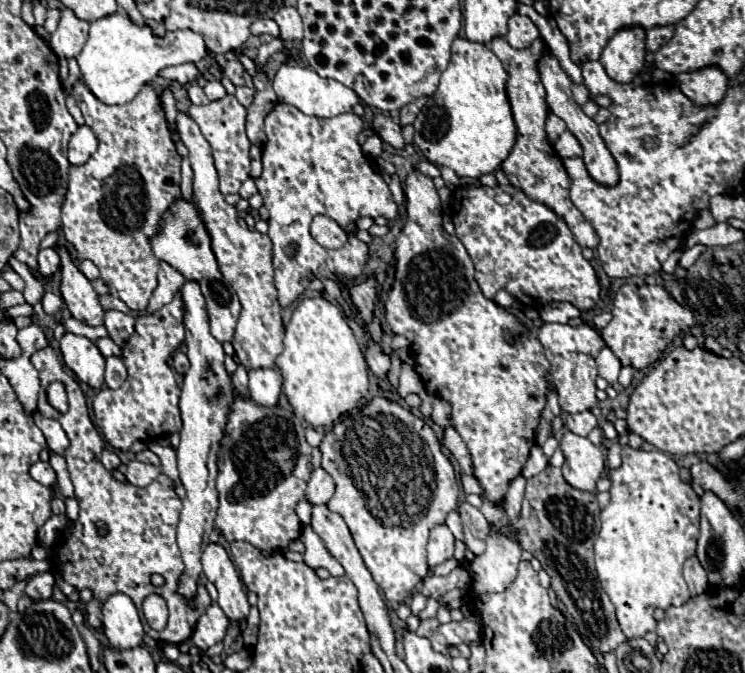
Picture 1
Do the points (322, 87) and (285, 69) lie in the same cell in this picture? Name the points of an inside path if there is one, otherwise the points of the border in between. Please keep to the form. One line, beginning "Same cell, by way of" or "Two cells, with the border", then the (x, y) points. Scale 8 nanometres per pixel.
Same cell, by way of (303, 77)

